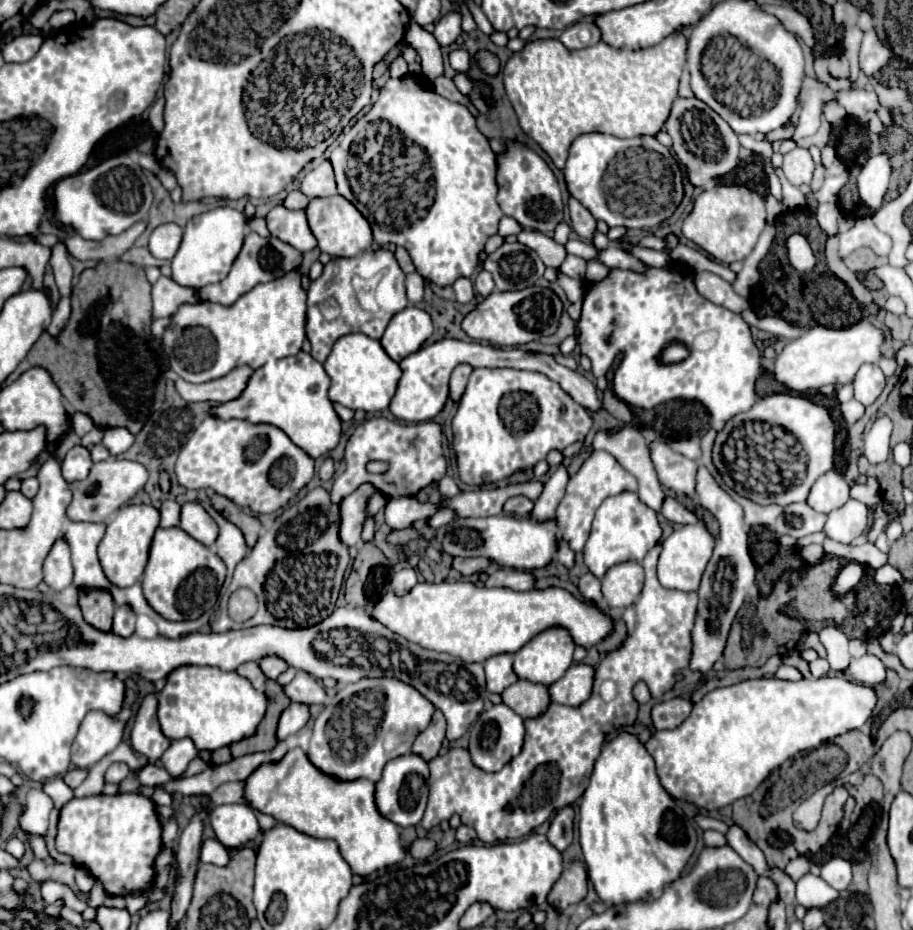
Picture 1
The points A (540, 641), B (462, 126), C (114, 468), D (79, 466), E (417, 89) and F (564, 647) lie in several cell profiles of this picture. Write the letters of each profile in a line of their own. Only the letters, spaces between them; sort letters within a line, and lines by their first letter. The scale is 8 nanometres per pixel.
A F
B E
C
D

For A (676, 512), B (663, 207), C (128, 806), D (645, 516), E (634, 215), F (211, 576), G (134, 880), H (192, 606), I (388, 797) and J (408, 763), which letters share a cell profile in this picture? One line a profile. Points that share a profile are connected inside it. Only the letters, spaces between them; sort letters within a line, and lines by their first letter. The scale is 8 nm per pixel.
A
B E
C G
D
F H
I J

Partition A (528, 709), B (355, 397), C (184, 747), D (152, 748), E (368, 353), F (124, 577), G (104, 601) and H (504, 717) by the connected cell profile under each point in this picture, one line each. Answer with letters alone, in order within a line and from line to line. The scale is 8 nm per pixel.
A
B E
C
D
F
G
H

